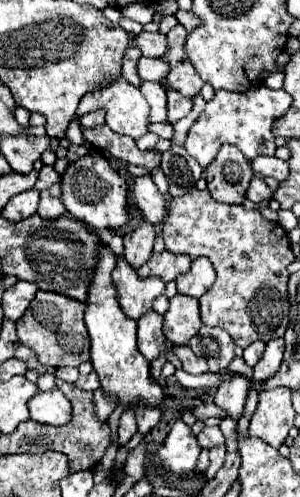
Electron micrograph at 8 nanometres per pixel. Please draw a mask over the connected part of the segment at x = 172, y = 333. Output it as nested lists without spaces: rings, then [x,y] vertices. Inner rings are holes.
[[[175,294],[169,300],[169,310],[163,314],[163,318],[165,318],[165,324],[163,324],[165,336],[173,344],[183,346],[189,342],[191,336],[197,334],[197,330],[201,326],[199,302],[191,296]]]

